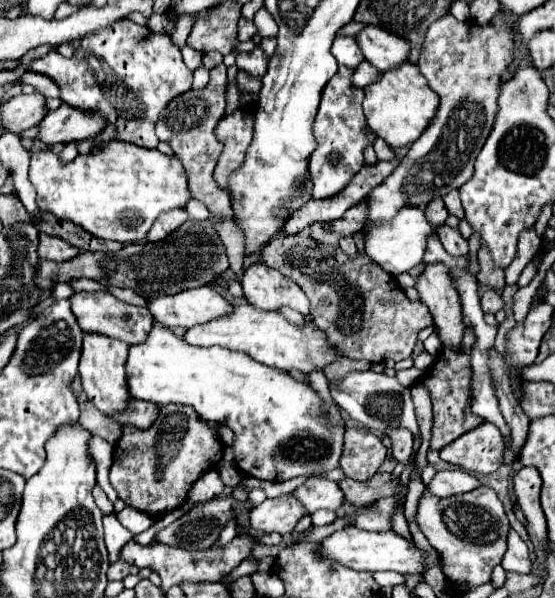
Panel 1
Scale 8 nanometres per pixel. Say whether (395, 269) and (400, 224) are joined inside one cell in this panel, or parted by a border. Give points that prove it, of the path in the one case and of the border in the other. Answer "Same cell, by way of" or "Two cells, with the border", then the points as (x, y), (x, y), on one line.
Same cell, by way of (400, 247)

